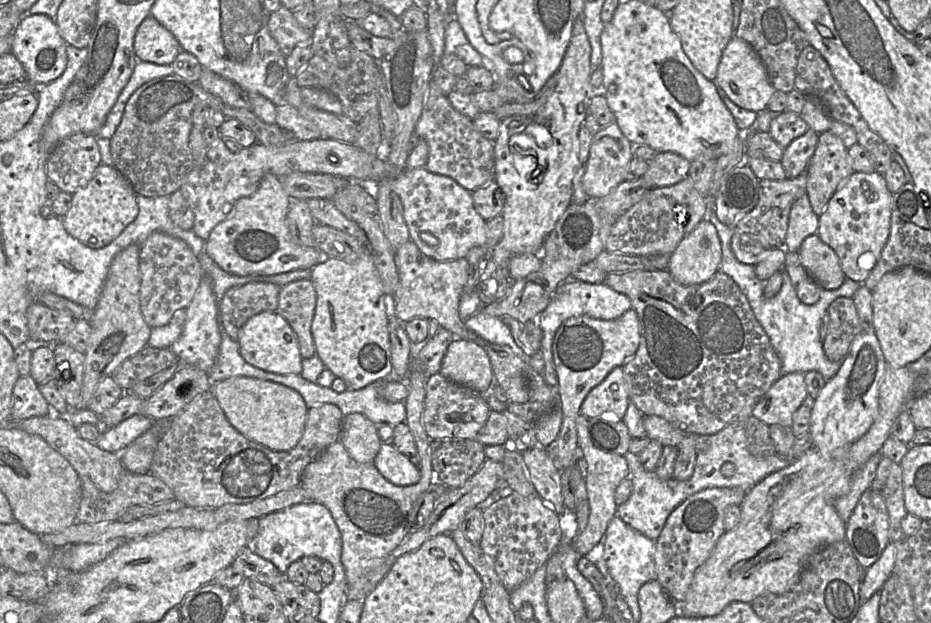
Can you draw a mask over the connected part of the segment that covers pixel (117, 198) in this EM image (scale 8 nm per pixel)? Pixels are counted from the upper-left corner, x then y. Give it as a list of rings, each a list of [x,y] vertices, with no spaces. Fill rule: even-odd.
[[[100,164],[83,187],[72,194],[71,206],[62,218],[63,225],[72,237],[86,246],[98,249],[111,243],[137,216],[136,192],[114,165]]]

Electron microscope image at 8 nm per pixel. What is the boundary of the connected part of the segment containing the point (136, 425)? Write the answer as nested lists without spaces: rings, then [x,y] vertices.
[[[141,413],[135,414],[113,428],[103,429],[94,444],[102,450],[120,454],[136,438],[149,430],[155,421]]]

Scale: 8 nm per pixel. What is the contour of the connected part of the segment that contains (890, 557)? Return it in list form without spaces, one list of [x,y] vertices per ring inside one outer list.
[[[889,542],[881,557],[865,569],[860,585],[861,604],[869,600],[875,593],[880,592],[886,580],[893,573],[898,549],[899,543]]]

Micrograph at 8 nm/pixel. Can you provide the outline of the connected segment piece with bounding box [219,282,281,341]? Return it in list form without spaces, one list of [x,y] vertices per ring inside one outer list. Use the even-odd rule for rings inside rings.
[[[249,282],[229,288],[219,302],[220,323],[227,334],[238,341],[240,331],[249,318],[264,311],[276,311],[280,287],[271,282]]]

